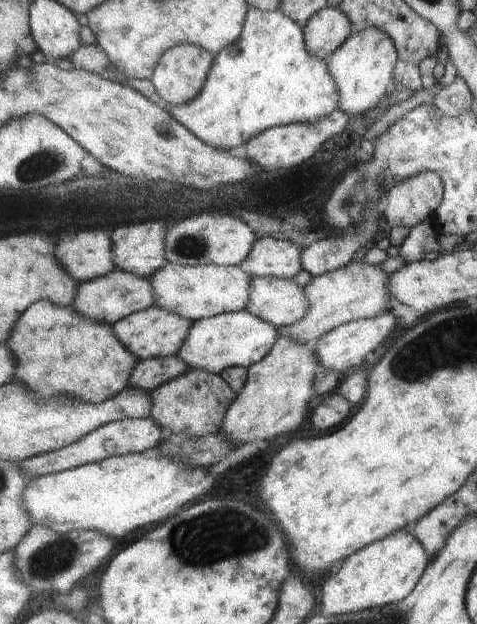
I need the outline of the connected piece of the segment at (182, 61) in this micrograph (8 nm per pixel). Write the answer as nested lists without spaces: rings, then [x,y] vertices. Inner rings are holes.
[[[190,44],[172,48],[156,66],[151,82],[164,105],[179,106],[192,103],[203,92],[215,58],[212,53],[204,48]]]

